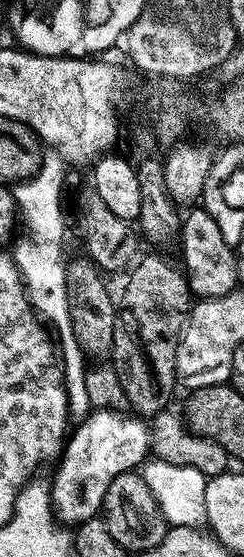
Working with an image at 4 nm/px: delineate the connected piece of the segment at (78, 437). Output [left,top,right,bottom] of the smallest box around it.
[50,409,151,527]

